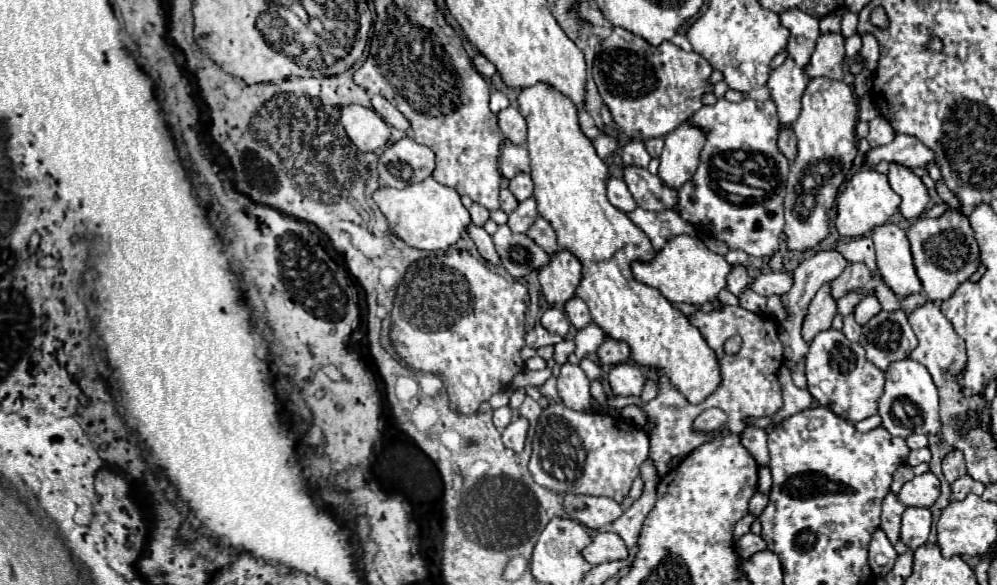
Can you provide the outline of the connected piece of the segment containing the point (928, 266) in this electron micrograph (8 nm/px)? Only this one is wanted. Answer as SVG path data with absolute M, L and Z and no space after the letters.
M947 210L941 218L919 218L915 224L909 226L907 238L911 242L911 254L913 264L917 270L917 276L923 284L923 290L929 300L943 302L947 300L959 284L969 280L969 276L979 266L979 246L973 238L971 224L967 216L963 216L959 210Z

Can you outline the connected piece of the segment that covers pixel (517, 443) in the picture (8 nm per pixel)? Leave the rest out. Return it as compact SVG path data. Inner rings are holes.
M517 416L505 430L503 430L503 444L511 448L513 452L521 452L525 446L525 436L527 436L527 426L529 422L523 416Z

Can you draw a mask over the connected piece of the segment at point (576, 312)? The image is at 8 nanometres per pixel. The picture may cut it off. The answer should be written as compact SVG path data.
M573 296L571 300L567 300L565 306L563 306L563 310L565 310L569 322L571 322L577 330L585 328L585 326L591 322L591 316L589 316L589 308L587 308L587 304L585 304L581 298L577 298L577 296Z

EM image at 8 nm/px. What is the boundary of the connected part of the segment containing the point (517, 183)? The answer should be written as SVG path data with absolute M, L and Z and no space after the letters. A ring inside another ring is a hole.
M517 174L511 182L509 182L509 190L513 192L513 196L523 202L527 198L533 196L533 180L529 174Z

